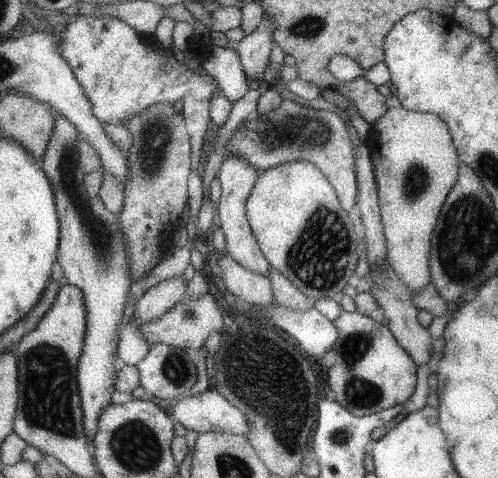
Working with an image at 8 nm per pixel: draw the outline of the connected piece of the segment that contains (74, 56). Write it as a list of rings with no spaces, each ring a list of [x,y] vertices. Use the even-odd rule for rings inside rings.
[[[110,16],[66,17],[66,29],[58,43],[59,54],[67,62],[73,76],[89,100],[91,112],[101,123],[123,123],[147,106],[176,100],[183,102],[182,114],[191,139],[190,169],[201,172],[201,146],[209,122],[209,97],[218,84],[207,73],[189,70],[173,58],[172,48],[157,52],[151,37],[139,34],[129,24]]]

